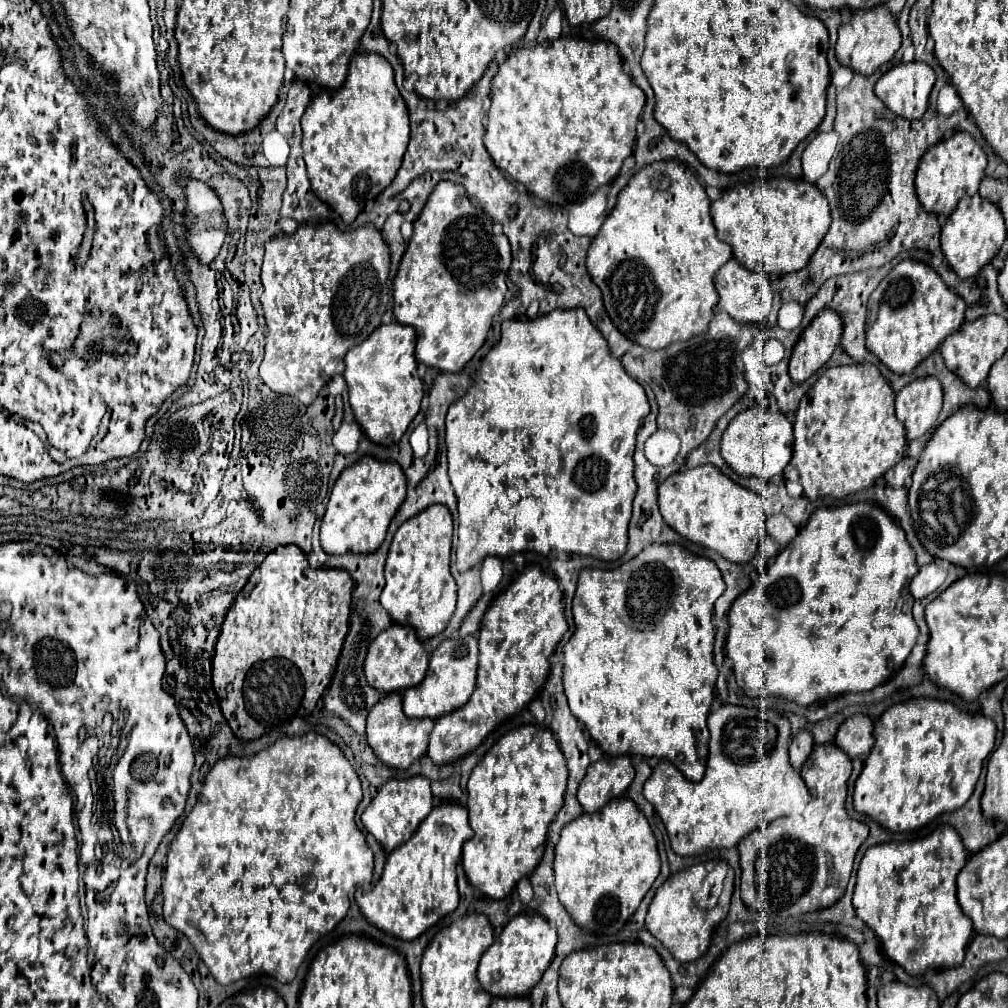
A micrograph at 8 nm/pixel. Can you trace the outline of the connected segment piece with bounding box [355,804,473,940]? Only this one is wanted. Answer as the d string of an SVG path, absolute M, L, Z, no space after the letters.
M441 804L419 824L411 840L395 848L385 864L381 880L371 892L357 890L355 902L363 916L379 930L393 934L401 940L419 938L429 926L437 924L443 916L453 912L459 904L457 892L457 862L461 846L473 836L469 826L467 808L461 804Z

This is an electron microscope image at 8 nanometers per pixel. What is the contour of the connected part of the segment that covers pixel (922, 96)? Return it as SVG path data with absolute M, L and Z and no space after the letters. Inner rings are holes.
M897 64L877 80L875 94L893 114L905 120L919 120L927 110L933 84L935 72L929 64Z

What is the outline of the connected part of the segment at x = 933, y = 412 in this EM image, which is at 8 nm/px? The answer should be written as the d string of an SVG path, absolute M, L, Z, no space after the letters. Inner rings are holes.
M917 378L897 392L895 415L907 430L907 440L921 438L937 420L943 388L937 378Z

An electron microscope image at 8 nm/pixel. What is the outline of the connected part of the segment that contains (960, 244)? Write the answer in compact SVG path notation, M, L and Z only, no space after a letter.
M975 194L963 198L955 212L947 218L945 226L941 228L941 250L955 274L959 274L959 278L971 278L995 258L1005 236L1007 230L1001 210L993 202L987 202L985 198Z

